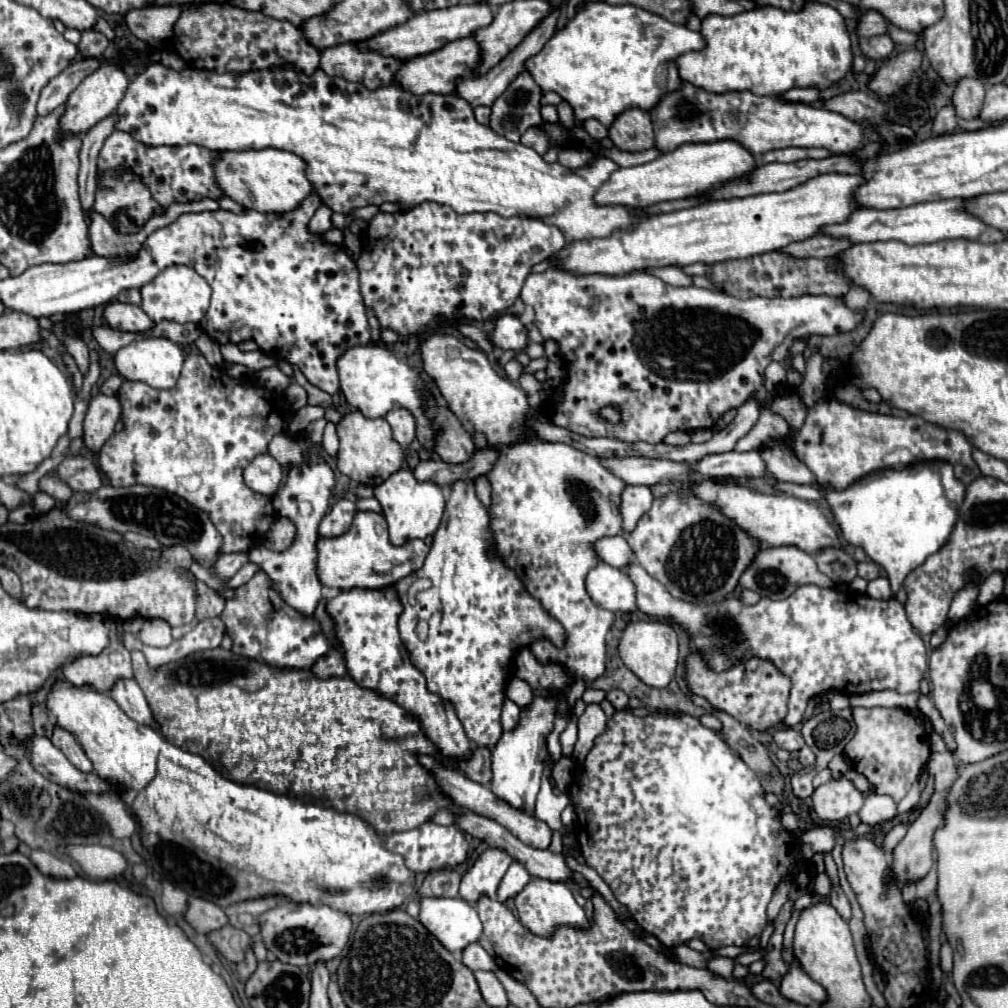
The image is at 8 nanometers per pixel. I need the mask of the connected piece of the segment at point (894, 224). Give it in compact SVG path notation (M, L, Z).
M947 199L947 201L931 201L931 203L919 203L909 205L901 209L859 209L847 225L831 225L831 229L823 229L823 233L831 237L847 237L853 243L869 243L869 241L901 241L905 245L917 245L917 243L937 243L947 239L969 239L977 241L979 235L987 229L987 223L983 223L977 215L973 215L967 207L965 199Z

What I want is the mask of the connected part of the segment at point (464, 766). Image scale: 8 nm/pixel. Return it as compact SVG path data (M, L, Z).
M473 749L473 757L469 761L461 761L461 763L453 763L455 767L459 767L469 779L479 781L479 783L489 783L491 781L491 759L489 759L489 749Z

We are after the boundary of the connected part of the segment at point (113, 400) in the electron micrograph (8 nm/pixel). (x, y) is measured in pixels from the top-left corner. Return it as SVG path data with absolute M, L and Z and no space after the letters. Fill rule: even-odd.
M99 393L97 397L93 397L89 401L87 415L83 421L83 441L85 441L87 449L97 453L103 447L103 443L115 431L119 413L121 413L121 403L116 395L107 397L107 395Z

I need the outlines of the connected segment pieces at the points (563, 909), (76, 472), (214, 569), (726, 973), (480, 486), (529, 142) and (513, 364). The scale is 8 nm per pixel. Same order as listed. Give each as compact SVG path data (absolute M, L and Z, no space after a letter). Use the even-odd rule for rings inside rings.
M531 877L531 881L525 885L521 893L515 895L515 907L519 913L519 919L531 933L549 937L557 925L577 925L577 927L587 927L589 919L583 911L583 907L577 905L571 889L563 881L549 881L541 877Z
M67 455L59 467L55 469L55 475L67 483L73 491L87 491L93 493L101 487L101 473L95 467L95 463L89 457L81 455Z
M247 553L221 555L221 557L211 565L211 573L217 575L217 577L221 577L221 579L229 579L229 577L233 577L245 563L247 563Z
M724 956L708 958L708 969L725 978L731 978L735 963L734 959Z
M485 475L475 481L475 491L477 491L477 497L481 499L481 503L487 509L491 509L491 485L489 485L489 481L487 481Z
M539 125L527 129L527 131L523 133L523 137L521 137L521 143L527 145L527 147L531 147L531 149L535 149L539 155L543 155L543 153L551 147L551 143L549 143L549 135L547 135L545 129L539 127Z
M511 359L511 361L503 367L503 371L505 371L505 377L507 377L509 381L517 381L517 379L519 379L519 375L523 373L523 365L521 365L519 361Z

